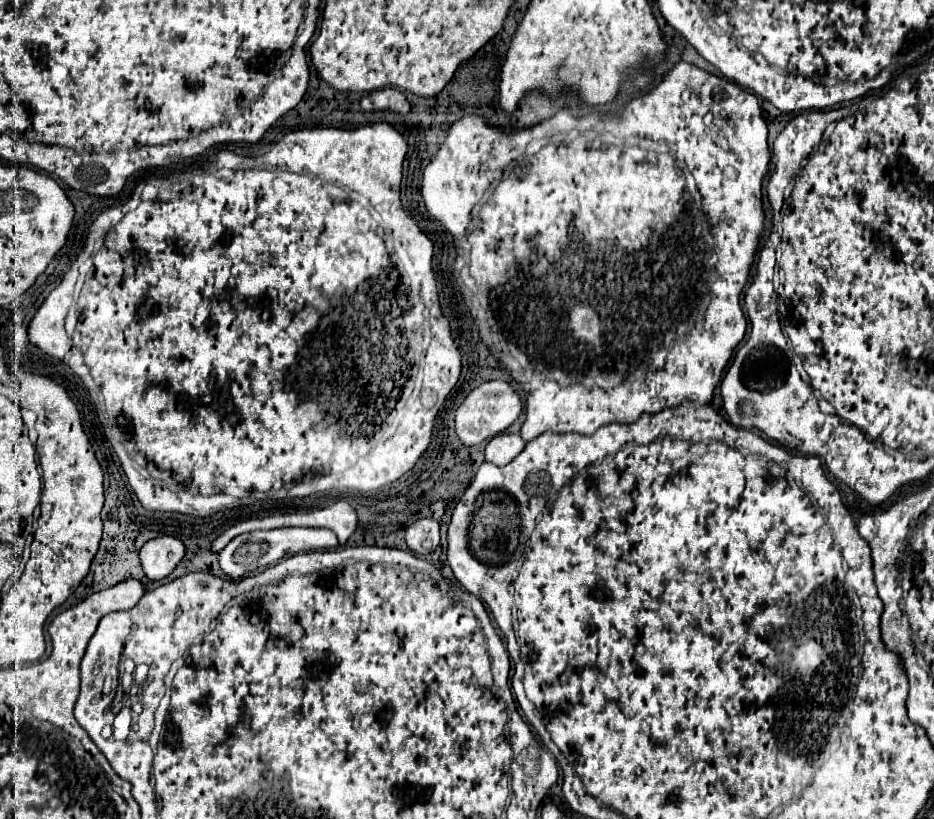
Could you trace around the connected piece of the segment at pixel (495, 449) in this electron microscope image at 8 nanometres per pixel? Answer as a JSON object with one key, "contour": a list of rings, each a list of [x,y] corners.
{"contour":[[[499,434],[493,440],[489,440],[487,450],[485,450],[485,460],[493,462],[497,466],[505,466],[515,456],[521,454],[525,444],[527,442],[523,438],[519,438],[519,434]]]}

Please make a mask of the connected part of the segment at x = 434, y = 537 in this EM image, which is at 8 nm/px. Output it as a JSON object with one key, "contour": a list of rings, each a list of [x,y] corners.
{"contour":[[[421,518],[405,532],[405,542],[415,554],[429,554],[439,546],[439,524],[433,518]]]}

